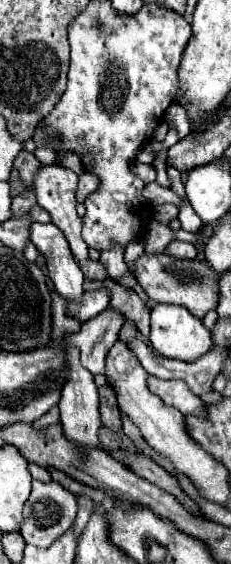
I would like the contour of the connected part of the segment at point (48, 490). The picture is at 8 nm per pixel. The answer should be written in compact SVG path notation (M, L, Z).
M33 481L33 491L25 503L23 513L25 513L25 521L21 523L23 539L37 547L49 547L61 533L65 533L71 527L77 513L77 499L57 481L51 481L51 483Z

